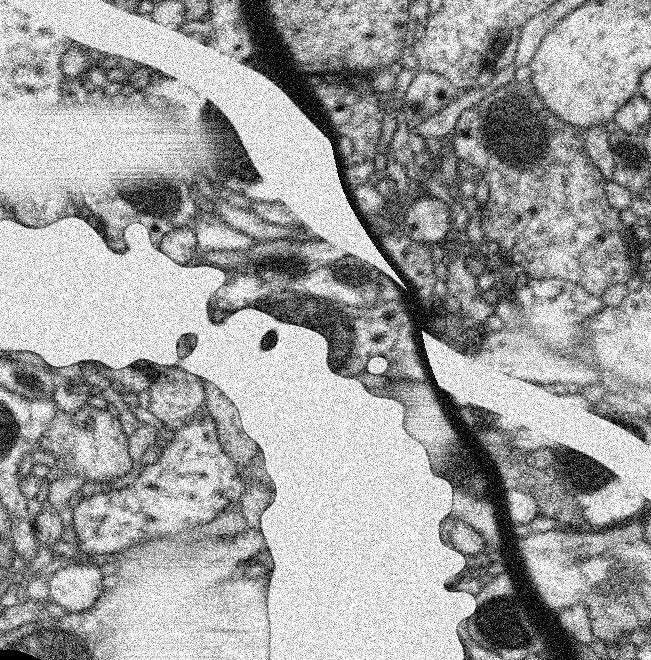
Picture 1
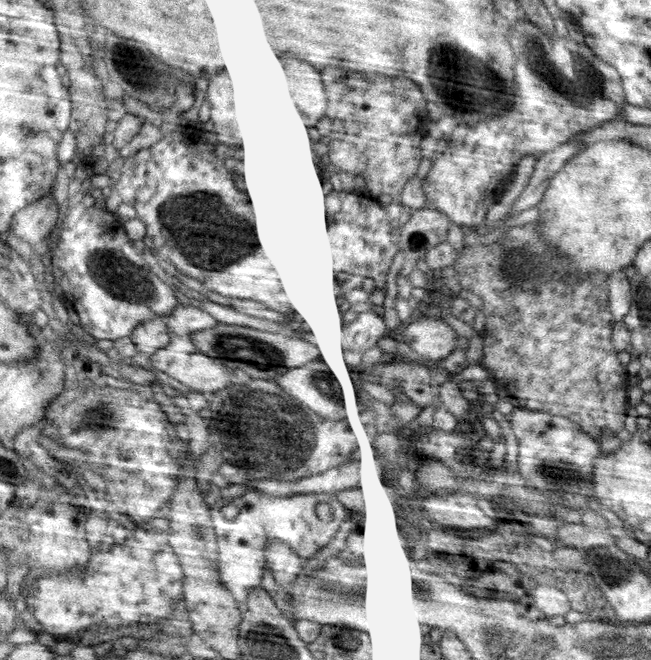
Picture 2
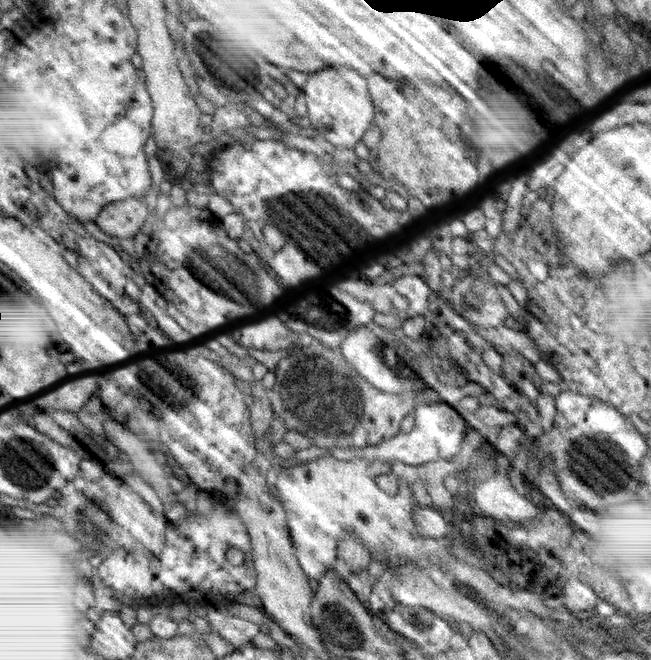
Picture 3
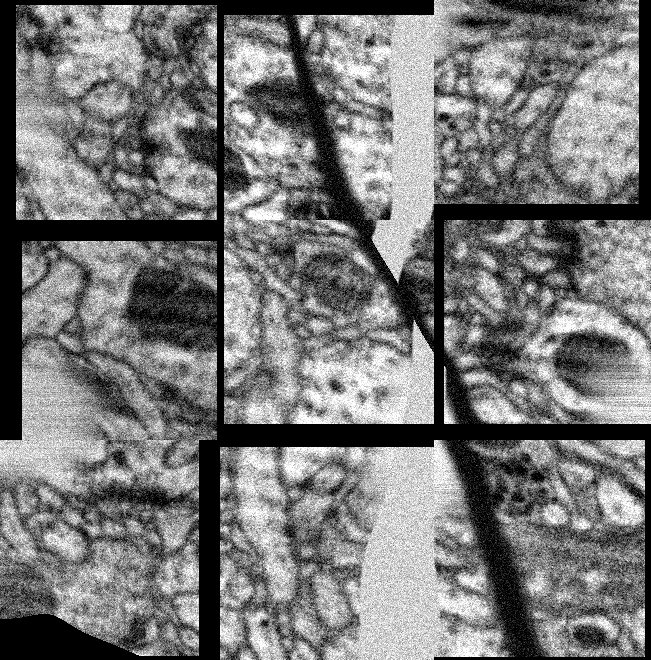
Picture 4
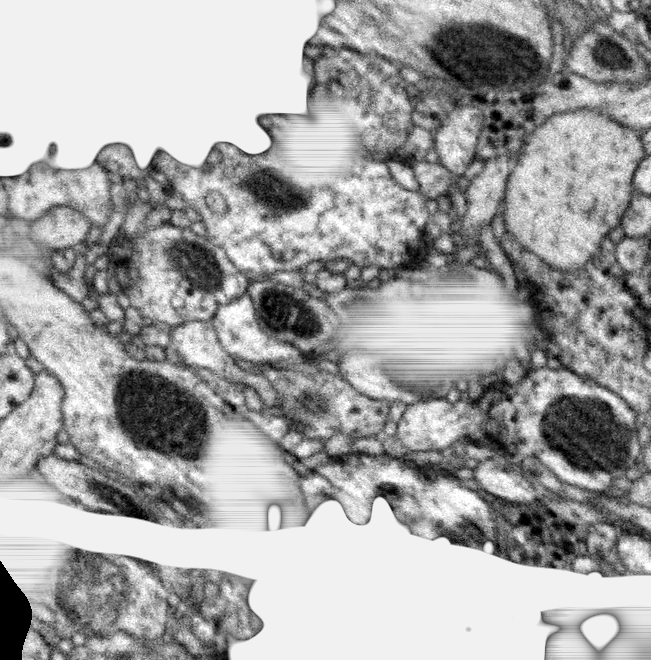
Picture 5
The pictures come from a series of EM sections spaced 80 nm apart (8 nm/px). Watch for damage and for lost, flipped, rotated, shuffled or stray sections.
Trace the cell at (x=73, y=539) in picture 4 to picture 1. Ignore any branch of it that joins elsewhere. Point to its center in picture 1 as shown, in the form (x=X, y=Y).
(x=77, y=587)

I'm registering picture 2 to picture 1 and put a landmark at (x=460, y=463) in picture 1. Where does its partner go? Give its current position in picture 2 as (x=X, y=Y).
(x=444, y=569)

